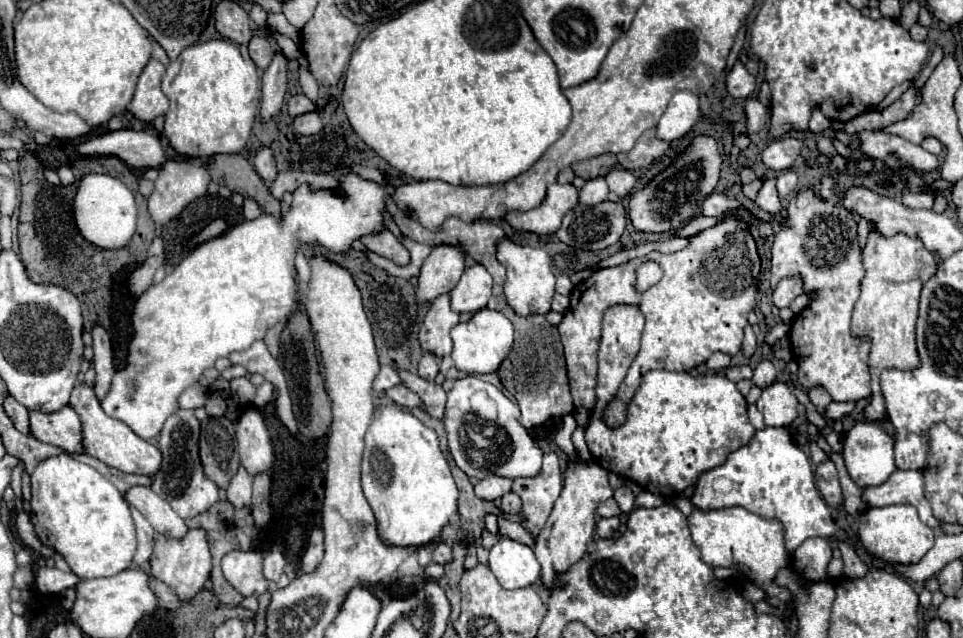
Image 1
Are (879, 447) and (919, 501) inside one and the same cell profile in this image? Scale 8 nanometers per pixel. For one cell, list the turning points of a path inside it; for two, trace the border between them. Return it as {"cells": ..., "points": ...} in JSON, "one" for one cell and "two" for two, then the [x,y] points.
{"cells":"two","points":[[862,489],[864,487],[880,486],[881,484],[884,484],[889,479],[889,476],[892,476],[893,472],[896,472],[898,469]]}

